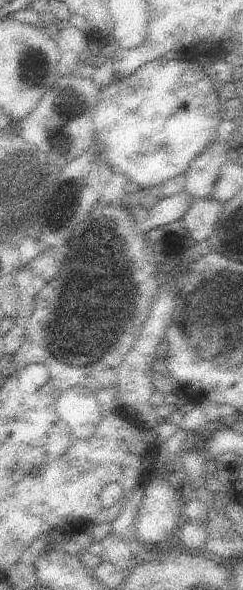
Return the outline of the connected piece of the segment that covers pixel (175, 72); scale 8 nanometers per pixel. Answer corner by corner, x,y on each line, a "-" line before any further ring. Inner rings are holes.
182,56
176,59
168,60
166,57
157,58
156,60
148,61
147,64
142,65
133,75
128,78
119,78
113,82
107,89
102,89
101,97
95,106
94,126
96,129
96,141
102,145
102,160
109,162
112,165
112,170
121,172
128,179
133,179
140,187
147,187
147,191
156,191
161,184
164,184
168,179
180,176
186,173
191,167
191,164
200,156
205,149
212,143
218,140
218,129
221,122
227,116
227,111
224,104
220,101
218,89
213,84
212,77
214,74
203,65
199,65
193,59
185,60

